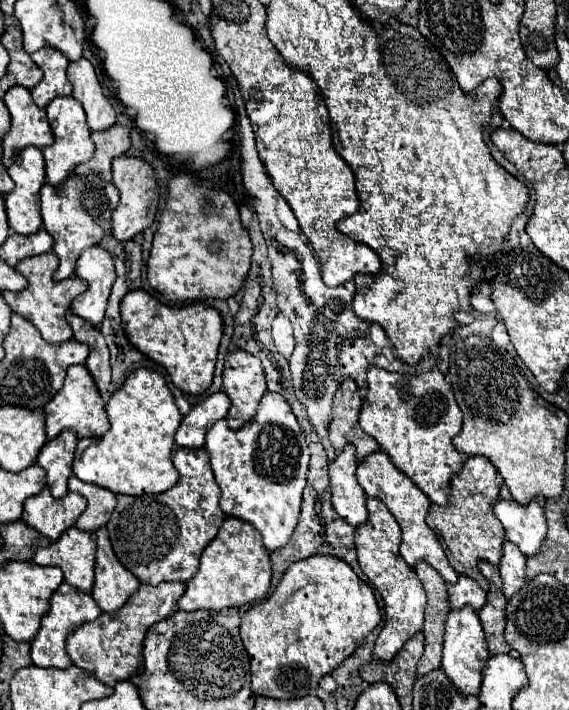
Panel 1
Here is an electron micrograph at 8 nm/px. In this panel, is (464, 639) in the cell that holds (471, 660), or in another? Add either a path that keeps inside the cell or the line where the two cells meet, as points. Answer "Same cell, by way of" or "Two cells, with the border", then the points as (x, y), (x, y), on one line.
Same cell, by way of (468, 650)

